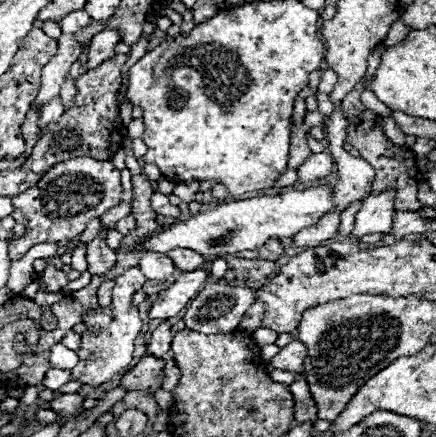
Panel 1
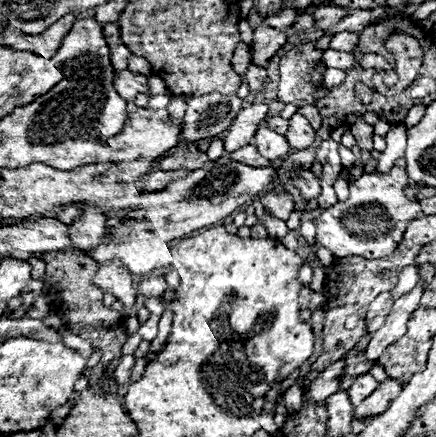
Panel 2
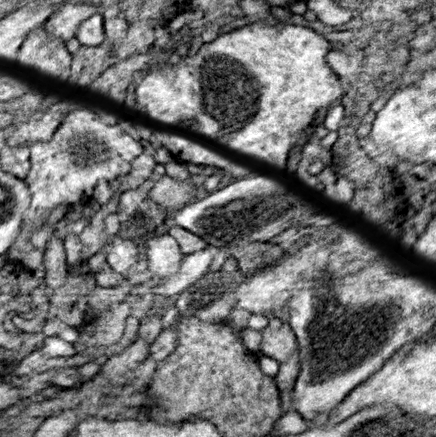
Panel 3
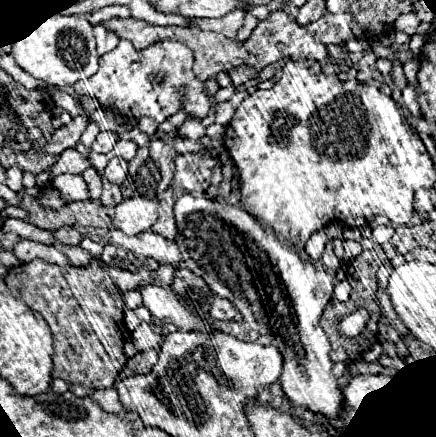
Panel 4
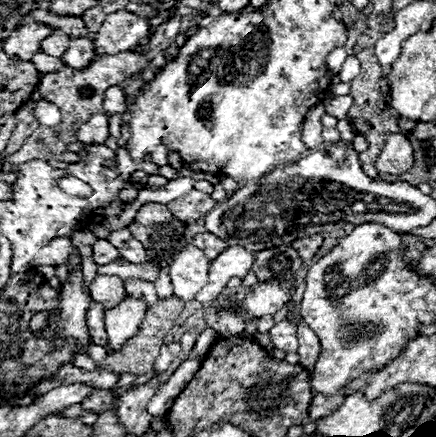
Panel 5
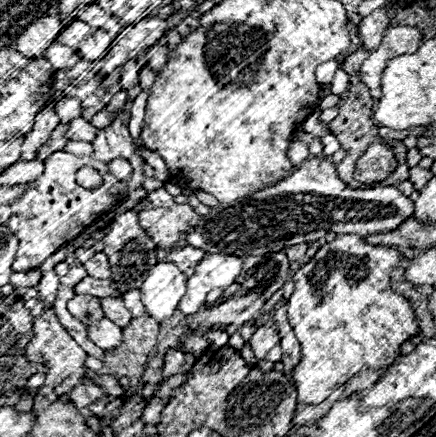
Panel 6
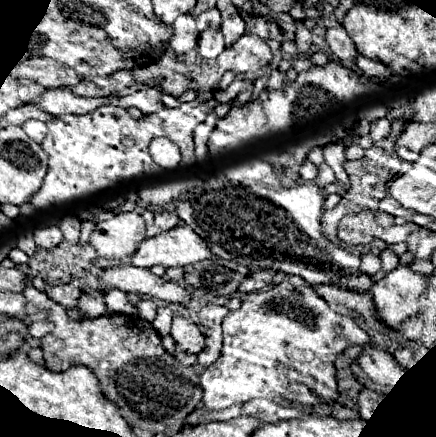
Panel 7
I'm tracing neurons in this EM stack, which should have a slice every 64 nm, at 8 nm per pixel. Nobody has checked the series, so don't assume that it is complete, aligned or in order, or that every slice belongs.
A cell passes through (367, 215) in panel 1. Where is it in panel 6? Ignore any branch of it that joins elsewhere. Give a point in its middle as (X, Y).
(348, 319)

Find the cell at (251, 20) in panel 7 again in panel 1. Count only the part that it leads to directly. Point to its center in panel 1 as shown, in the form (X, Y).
(102, 48)

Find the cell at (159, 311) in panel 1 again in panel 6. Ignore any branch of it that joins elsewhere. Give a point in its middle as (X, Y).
(218, 271)

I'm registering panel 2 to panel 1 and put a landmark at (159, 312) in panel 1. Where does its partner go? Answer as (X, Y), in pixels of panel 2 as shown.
(262, 107)

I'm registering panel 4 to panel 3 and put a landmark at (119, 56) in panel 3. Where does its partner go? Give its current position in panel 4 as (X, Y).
(300, 29)

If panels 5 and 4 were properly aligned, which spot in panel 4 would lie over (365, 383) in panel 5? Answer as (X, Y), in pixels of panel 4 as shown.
(147, 424)

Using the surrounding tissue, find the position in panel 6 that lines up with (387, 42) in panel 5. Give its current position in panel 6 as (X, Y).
(372, 61)

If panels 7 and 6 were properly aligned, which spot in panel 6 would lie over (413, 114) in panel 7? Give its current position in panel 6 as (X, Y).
(360, 53)

